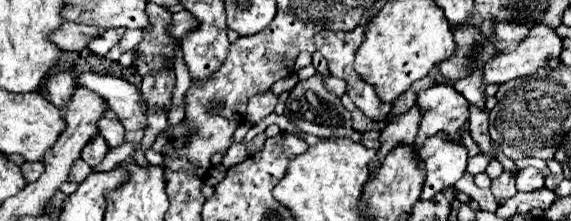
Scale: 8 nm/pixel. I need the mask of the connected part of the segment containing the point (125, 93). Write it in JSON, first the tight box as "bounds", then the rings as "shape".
{"bounds":[78,73,148,131],"shape":[[[84,73],[78,77],[78,85],[88,87],[96,91],[98,95],[104,95],[108,99],[110,109],[120,115],[120,121],[124,123],[126,131],[146,131],[148,129],[148,117],[142,111],[142,95],[136,85],[112,77],[112,75],[100,75],[100,73]]]}

